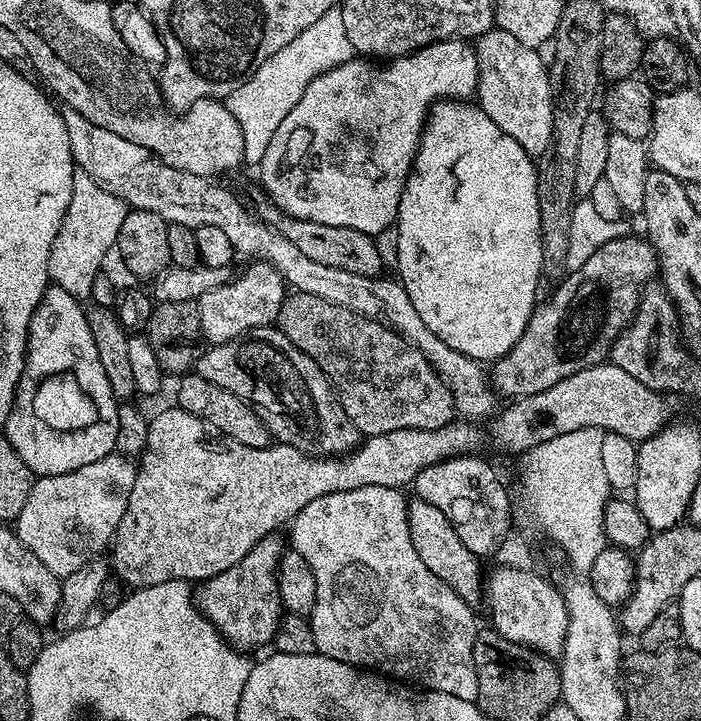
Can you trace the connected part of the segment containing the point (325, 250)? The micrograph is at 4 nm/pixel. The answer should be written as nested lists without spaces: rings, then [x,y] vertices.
[[[264,198],[257,208],[255,215],[264,223],[270,225],[282,238],[286,238],[295,248],[302,250],[306,258],[314,258],[314,262],[322,262],[322,266],[338,266],[338,270],[350,270],[350,274],[362,274],[363,276],[381,275],[384,260],[376,249],[377,241],[371,236],[362,234],[362,230],[350,230],[338,226],[322,226],[318,222],[310,222],[285,216],[284,211],[271,200]]]

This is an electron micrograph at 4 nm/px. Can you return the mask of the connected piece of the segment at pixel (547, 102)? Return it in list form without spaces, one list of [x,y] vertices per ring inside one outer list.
[[[498,26],[478,37],[474,47],[478,58],[475,95],[478,107],[488,115],[490,122],[494,122],[494,126],[498,126],[498,130],[514,138],[514,142],[518,142],[528,156],[543,156],[552,144],[554,130],[552,83],[545,57],[543,60],[537,49],[518,42],[514,34]]]

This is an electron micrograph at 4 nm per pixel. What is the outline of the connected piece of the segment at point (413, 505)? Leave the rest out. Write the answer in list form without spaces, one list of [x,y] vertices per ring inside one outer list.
[[[419,498],[408,500],[408,525],[410,526],[410,536],[414,542],[414,550],[418,550],[418,558],[430,566],[437,578],[442,578],[454,594],[458,594],[467,604],[479,605],[482,600],[482,593],[486,588],[486,572],[480,569],[481,557],[475,556],[470,550],[466,550],[466,545],[462,543],[462,538],[458,538],[458,530],[438,510],[438,506],[430,506],[430,502]]]

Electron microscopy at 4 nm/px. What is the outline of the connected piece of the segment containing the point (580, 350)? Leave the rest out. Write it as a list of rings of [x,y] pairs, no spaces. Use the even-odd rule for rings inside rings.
[[[629,234],[606,242],[584,266],[576,271],[569,271],[564,279],[559,281],[549,300],[541,299],[537,303],[522,338],[501,360],[491,365],[492,387],[501,397],[512,396],[508,398],[542,394],[542,390],[550,390],[550,386],[562,382],[562,378],[570,378],[570,374],[578,374],[580,370],[605,363],[616,339],[627,330],[635,318],[640,308],[640,293],[653,283],[657,276],[656,251],[643,235]]]

